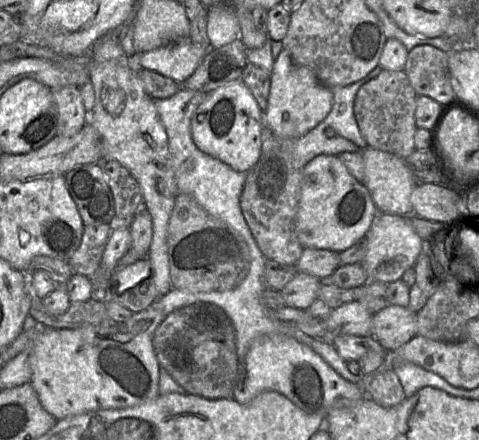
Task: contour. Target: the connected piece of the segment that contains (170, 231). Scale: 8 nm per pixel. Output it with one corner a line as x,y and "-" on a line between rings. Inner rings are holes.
178,194
167,228
172,288
192,292
225,291
238,286
249,270
246,243
206,211
192,196

